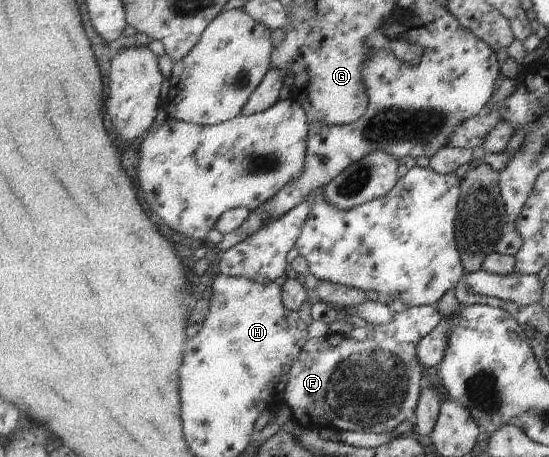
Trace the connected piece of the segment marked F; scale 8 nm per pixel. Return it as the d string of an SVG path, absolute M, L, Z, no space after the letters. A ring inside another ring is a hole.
M413 306L406 307L402 312L396 313L395 320L388 324L376 327L377 332L371 332L367 335L366 340L359 342L352 338L345 338L343 336L334 336L328 333L320 338L311 338L307 344L303 346L299 359L295 364L292 365L292 371L288 381L288 388L285 390L285 404L291 410L291 417L295 419L301 427L313 428L321 431L323 428L335 428L338 431L350 431L350 432L365 432L365 433L376 433L376 434L390 434L395 431L395 427L399 423L411 420L415 418L420 404L420 395L422 389L425 387L422 381L428 376L428 373L424 365L419 361L417 357L417 348L421 340L424 340L439 324L442 320L441 313L431 306Z

